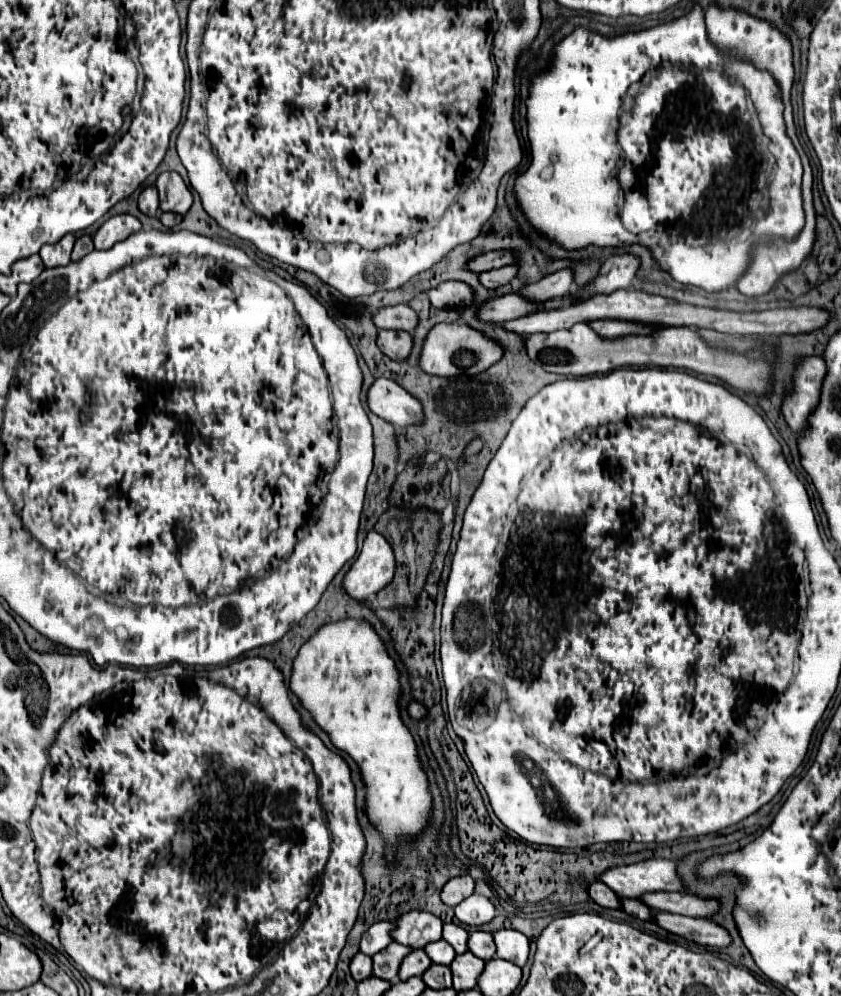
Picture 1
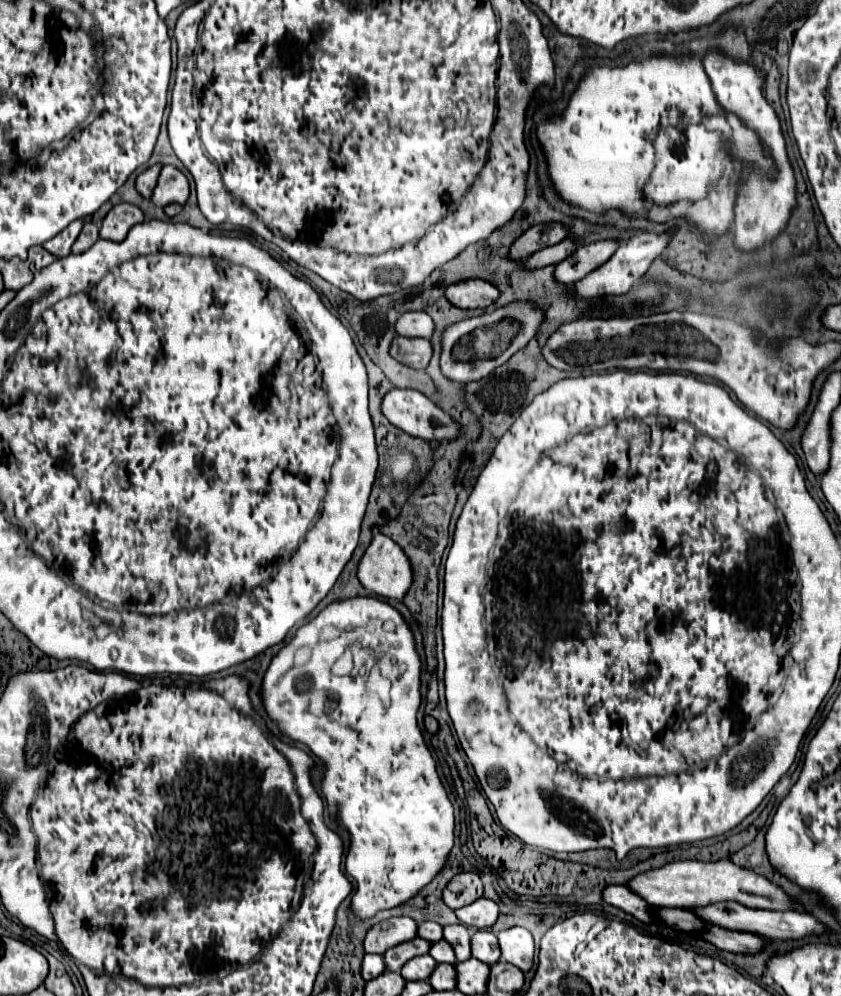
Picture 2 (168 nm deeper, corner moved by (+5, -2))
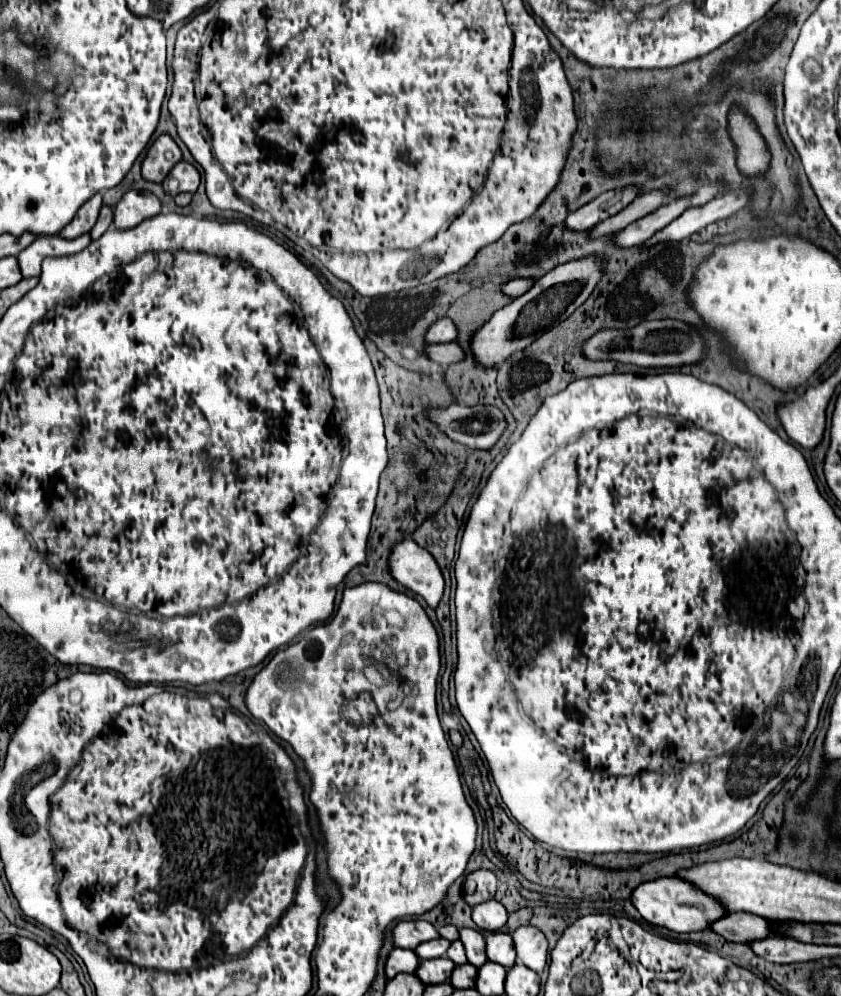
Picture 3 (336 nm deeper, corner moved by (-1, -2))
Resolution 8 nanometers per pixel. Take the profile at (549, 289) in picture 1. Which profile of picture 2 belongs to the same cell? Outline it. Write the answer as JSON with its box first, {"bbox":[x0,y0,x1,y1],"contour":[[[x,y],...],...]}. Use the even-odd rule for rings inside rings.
{"bbox":[553,240,617,284],"contour":[[[613,240],[581,246],[573,254],[569,254],[569,258],[561,260],[561,264],[555,266],[553,280],[557,284],[573,284],[573,282],[585,278],[589,272],[593,272],[605,260],[609,260],[615,250],[617,250],[617,242],[613,242]]]}

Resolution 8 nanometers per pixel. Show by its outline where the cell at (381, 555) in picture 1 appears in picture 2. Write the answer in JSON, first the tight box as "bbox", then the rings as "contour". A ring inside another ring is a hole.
{"bbox":[357,530,411,600],"contour":[[[379,530],[357,564],[359,582],[381,598],[401,600],[411,586],[411,566],[403,550]]]}

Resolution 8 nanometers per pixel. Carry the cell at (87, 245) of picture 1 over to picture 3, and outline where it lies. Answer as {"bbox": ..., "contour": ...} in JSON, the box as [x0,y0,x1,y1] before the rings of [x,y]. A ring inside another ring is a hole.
{"bbox":[91,206,113,240],"contour":[[[103,206],[101,212],[99,212],[99,218],[97,218],[97,224],[91,230],[91,238],[97,240],[103,232],[107,232],[111,222],[113,222],[113,208],[111,206]]]}

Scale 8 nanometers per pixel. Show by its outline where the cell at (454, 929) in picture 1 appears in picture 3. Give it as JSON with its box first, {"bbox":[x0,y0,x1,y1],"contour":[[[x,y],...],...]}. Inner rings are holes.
{"bbox":[461,928,487,966],"contour":[[[461,928],[461,942],[467,950],[467,958],[469,958],[469,964],[473,966],[483,966],[483,962],[487,962],[487,956],[485,956],[485,934],[473,930],[473,928]]]}

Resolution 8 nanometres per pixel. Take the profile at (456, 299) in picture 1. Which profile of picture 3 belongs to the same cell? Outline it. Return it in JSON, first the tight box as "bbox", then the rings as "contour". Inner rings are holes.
{"bbox":[503,278,535,298],"contour":[[[515,278],[503,286],[503,292],[511,298],[517,298],[517,296],[525,294],[533,286],[533,282],[535,282],[533,278]]]}

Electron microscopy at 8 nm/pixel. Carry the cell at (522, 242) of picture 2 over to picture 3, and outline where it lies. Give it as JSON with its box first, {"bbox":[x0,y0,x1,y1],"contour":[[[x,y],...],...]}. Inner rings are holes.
{"bbox":[565,186,639,230],"contour":[[[637,186],[609,190],[609,192],[601,194],[601,196],[597,196],[595,200],[591,200],[589,204],[581,206],[579,210],[571,212],[569,218],[565,220],[567,222],[567,228],[571,228],[571,230],[587,230],[587,228],[593,228],[595,224],[603,222],[605,218],[617,214],[627,204],[631,204],[637,194],[639,194],[639,188]]]}

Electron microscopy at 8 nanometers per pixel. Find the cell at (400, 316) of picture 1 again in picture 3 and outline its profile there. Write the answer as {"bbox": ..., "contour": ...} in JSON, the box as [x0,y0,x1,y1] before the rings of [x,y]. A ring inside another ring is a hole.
{"bbox":[425,318,457,344],"contour":[[[441,318],[427,330],[425,338],[427,338],[429,344],[455,342],[457,340],[457,326],[451,322],[451,318]]]}

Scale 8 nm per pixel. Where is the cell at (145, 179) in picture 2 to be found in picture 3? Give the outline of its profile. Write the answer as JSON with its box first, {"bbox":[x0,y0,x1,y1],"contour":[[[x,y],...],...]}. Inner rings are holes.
{"bbox":[141,134,181,182],"contour":[[[161,134],[147,150],[141,172],[143,178],[149,182],[163,182],[163,178],[169,174],[169,170],[181,160],[181,148],[169,134]]]}

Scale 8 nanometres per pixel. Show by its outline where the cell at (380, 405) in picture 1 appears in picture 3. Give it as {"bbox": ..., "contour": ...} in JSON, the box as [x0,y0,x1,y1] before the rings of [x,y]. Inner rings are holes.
{"bbox":[429,406,507,450],"contour":[[[459,406],[429,410],[429,418],[453,440],[467,448],[489,450],[507,428],[507,420],[497,406]]]}

